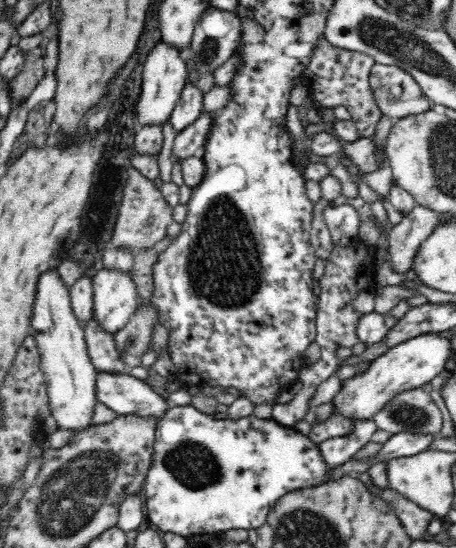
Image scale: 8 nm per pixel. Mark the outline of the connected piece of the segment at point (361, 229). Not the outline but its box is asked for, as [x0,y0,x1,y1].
[330,194,380,247]

